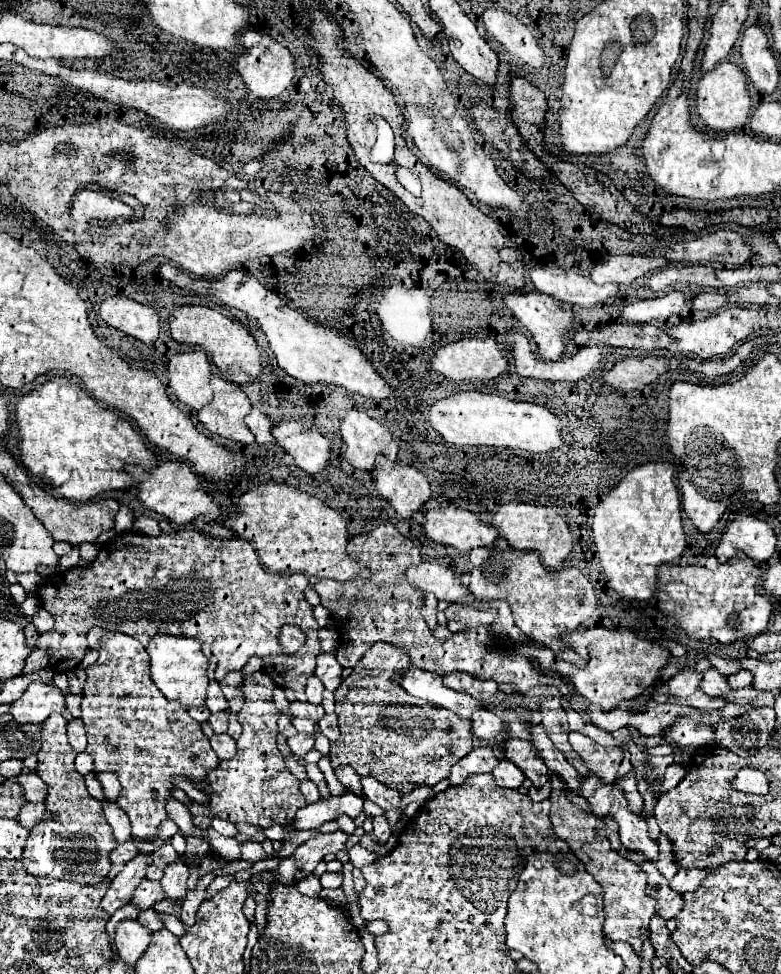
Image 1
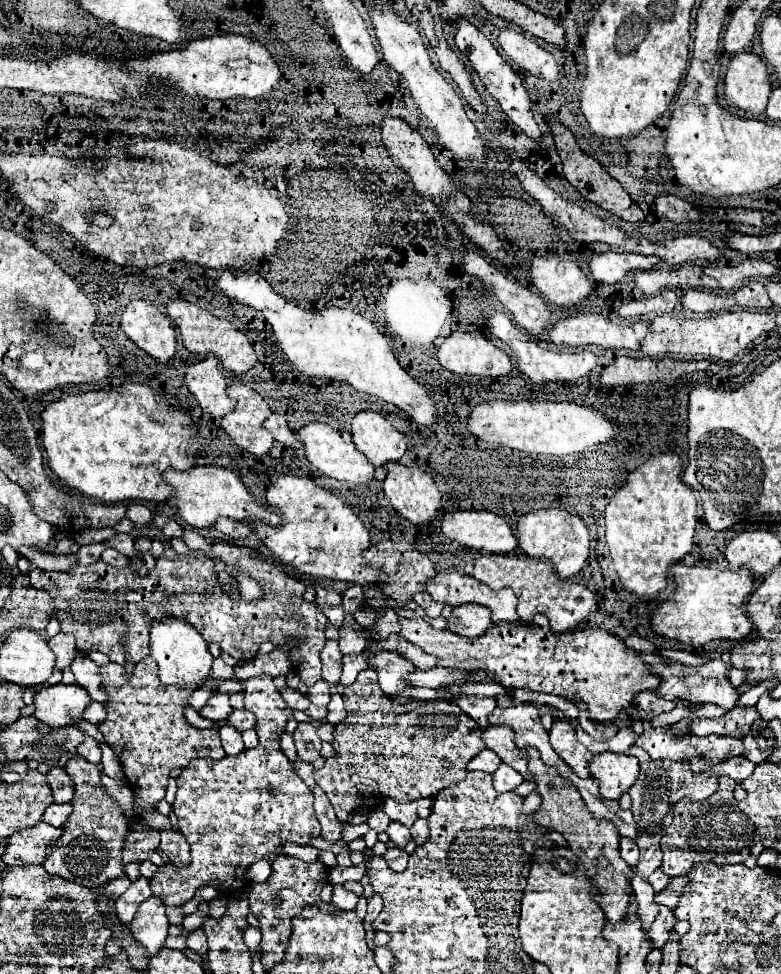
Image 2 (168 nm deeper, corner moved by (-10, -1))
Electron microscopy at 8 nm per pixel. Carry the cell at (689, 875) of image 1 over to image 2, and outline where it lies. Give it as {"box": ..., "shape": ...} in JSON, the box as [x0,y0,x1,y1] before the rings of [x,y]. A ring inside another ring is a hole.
{"box":[656,877,688,911],"shape":[[[676,877],[676,879],[672,879],[670,885],[668,885],[664,891],[656,893],[656,903],[666,905],[668,909],[674,911],[674,909],[676,909],[676,903],[678,903],[678,899],[680,899],[684,887],[686,887],[686,883],[688,883],[686,877]]]}

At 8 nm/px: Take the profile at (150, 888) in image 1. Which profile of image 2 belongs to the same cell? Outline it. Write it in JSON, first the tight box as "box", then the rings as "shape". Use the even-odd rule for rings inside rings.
{"box":[152,675,320,905],"shape":[[[258,675],[244,681],[244,703],[246,709],[256,715],[258,747],[244,749],[236,757],[224,757],[220,761],[212,759],[194,759],[188,767],[182,769],[178,783],[178,793],[174,799],[174,813],[178,817],[178,827],[190,843],[192,861],[186,869],[176,869],[172,863],[166,863],[152,877],[152,893],[160,895],[166,905],[184,905],[194,897],[194,891],[200,885],[218,885],[220,895],[232,897],[246,887],[248,865],[260,859],[274,861],[276,855],[282,855],[284,841],[296,841],[308,845],[310,837],[320,835],[320,823],[312,807],[314,795],[306,783],[296,775],[292,763],[280,749],[280,735],[286,729],[288,719],[292,719],[292,709],[284,703],[280,691],[274,685],[270,675]]]}

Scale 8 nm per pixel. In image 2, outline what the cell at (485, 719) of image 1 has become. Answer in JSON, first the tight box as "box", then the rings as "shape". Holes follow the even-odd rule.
{"box":[454,695,496,729],"shape":[[[462,695],[454,699],[454,703],[470,715],[482,729],[488,727],[488,715],[496,709],[496,699],[494,697],[478,697],[478,695]]]}

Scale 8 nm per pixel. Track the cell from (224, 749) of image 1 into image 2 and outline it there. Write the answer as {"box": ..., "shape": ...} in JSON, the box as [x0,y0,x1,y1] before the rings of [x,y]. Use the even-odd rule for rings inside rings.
{"box":[220,725,244,757],"shape":[[[224,725],[224,727],[220,729],[220,739],[222,739],[222,747],[224,747],[226,755],[232,755],[232,757],[234,757],[234,755],[238,755],[238,753],[244,751],[242,735],[240,735],[236,729]]]}

